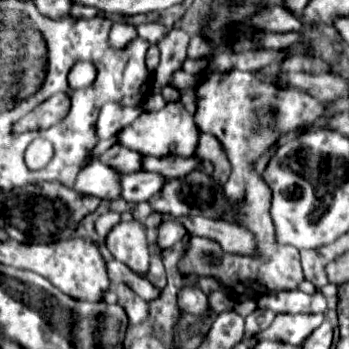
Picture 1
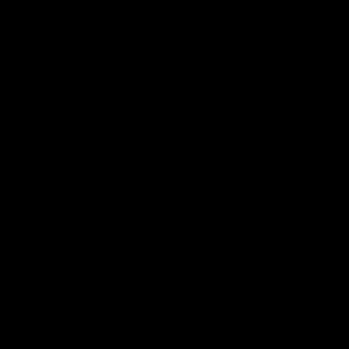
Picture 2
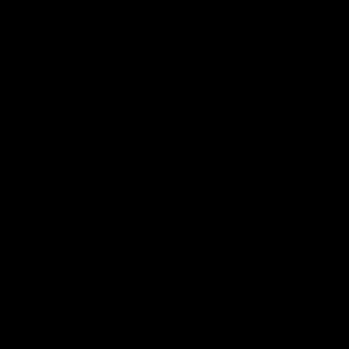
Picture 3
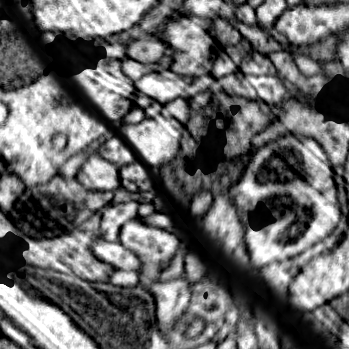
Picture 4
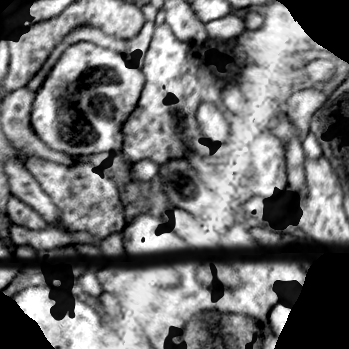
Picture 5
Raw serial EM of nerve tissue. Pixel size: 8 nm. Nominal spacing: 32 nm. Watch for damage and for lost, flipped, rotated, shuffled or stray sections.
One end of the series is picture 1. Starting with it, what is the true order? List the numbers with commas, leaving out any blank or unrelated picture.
1, 5, 4

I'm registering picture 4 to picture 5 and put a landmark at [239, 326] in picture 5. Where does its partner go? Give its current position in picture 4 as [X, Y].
[21, 79]

